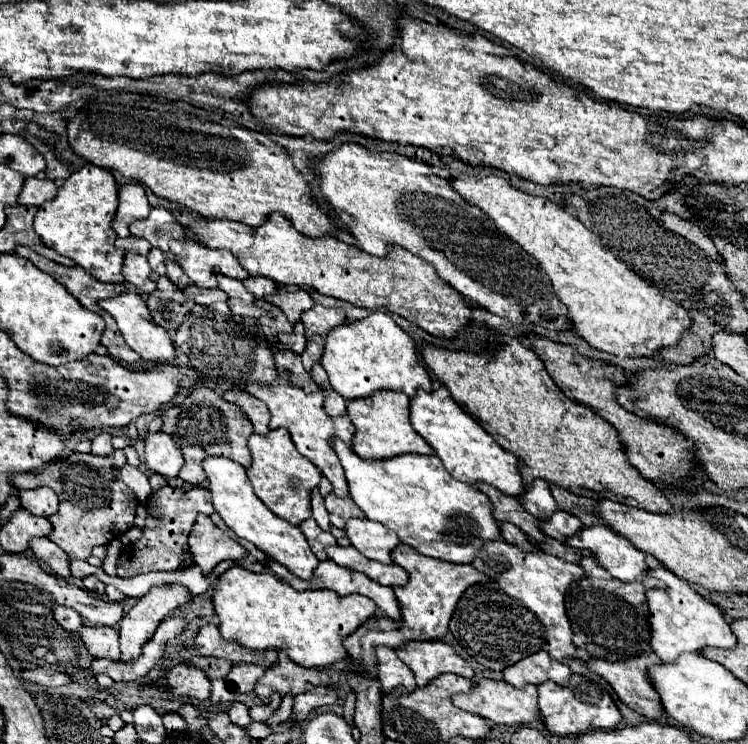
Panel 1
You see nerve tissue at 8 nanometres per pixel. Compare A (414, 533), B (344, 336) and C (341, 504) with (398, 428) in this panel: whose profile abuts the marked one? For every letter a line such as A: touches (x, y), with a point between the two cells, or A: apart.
A: touches (388, 457)
B: touches (380, 390)
C: apart

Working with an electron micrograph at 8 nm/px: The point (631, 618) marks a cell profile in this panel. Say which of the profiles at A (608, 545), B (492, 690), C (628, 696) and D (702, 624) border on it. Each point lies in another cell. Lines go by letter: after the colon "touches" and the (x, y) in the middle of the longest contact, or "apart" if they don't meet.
A: touches (611, 573)
B: apart
C: touches (616, 660)
D: touches (647, 620)

